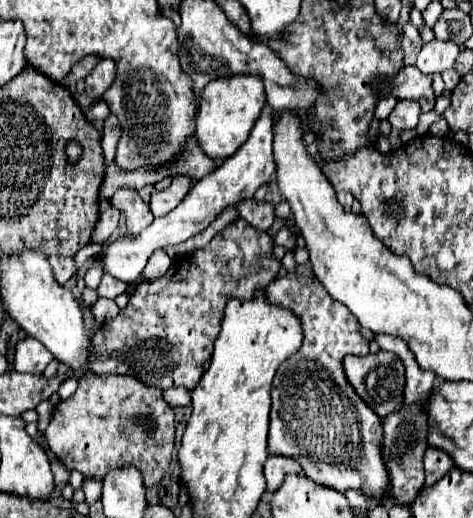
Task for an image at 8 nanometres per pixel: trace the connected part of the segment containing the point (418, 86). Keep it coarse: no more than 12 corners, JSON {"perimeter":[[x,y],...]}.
{"perimeter":[[404,66],[384,88],[384,96],[416,100],[434,110],[432,76]]}

